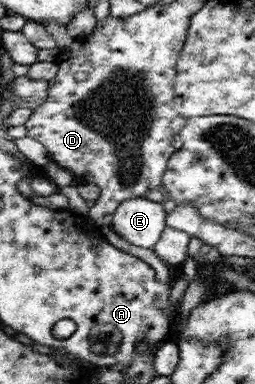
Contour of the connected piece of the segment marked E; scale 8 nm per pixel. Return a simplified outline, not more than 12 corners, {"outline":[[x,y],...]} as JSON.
{"outline":[[130,199],[111,226],[150,251],[168,224],[163,203]]}

